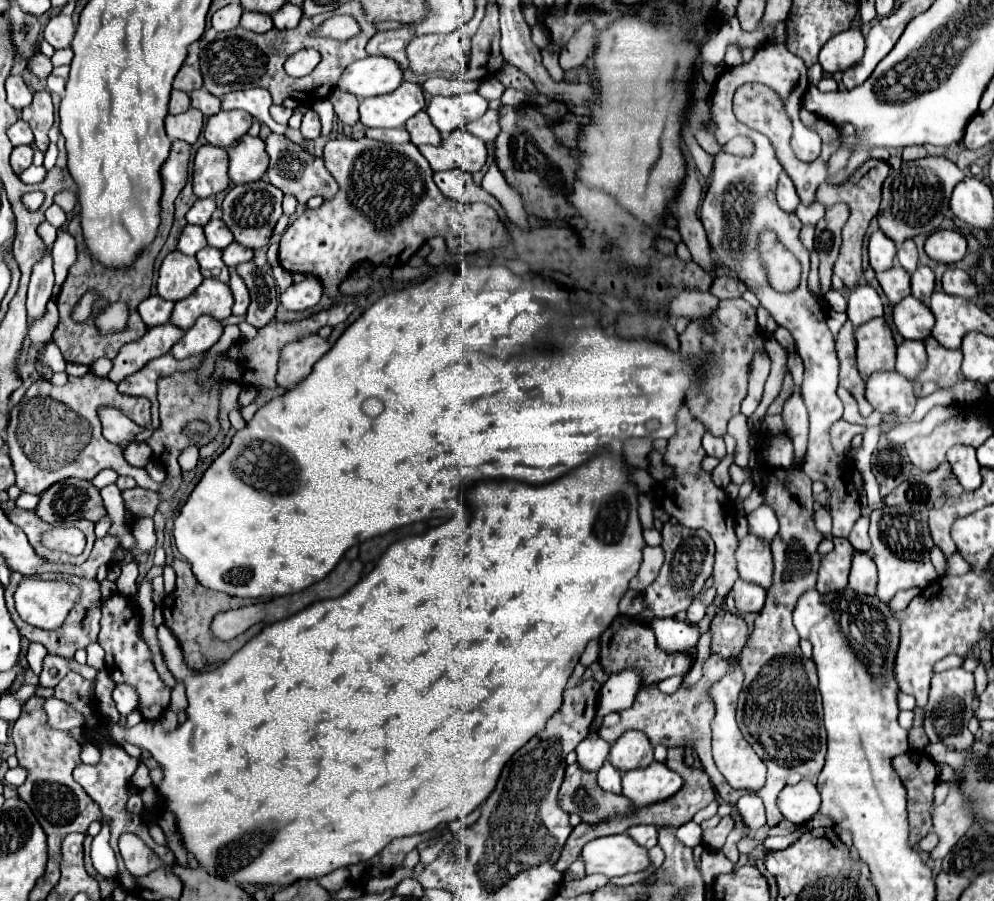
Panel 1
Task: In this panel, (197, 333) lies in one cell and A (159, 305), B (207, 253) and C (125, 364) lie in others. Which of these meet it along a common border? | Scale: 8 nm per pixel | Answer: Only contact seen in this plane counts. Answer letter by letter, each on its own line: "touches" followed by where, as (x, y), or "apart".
A: apart
B: apart
C: touches (177, 341)

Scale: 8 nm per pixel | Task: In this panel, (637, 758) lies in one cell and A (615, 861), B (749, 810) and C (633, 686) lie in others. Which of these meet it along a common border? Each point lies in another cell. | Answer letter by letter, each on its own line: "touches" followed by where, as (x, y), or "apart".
A: apart
B: apart
C: apart

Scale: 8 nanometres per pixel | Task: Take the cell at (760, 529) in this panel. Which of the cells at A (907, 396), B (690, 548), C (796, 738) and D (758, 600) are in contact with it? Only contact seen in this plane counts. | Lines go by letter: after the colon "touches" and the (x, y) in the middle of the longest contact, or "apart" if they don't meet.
A: apart
B: apart
C: touches (776, 517)
D: apart

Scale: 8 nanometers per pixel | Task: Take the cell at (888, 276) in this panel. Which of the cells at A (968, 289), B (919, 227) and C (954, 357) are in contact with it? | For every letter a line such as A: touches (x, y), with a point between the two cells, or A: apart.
A: apart
B: apart
C: apart

